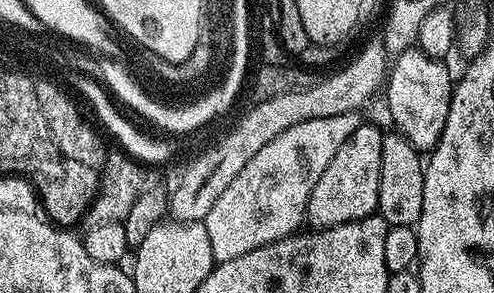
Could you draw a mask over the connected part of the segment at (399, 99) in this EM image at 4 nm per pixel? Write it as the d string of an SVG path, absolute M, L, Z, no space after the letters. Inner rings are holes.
M410 48L396 55L387 75L384 87L385 102L389 105L389 114L393 117L396 133L403 135L414 148L422 152L432 152L439 144L439 136L443 136L443 128L447 124L447 112L451 112L451 100L455 85L454 75L449 75L446 63L440 58L427 56L419 48Z

